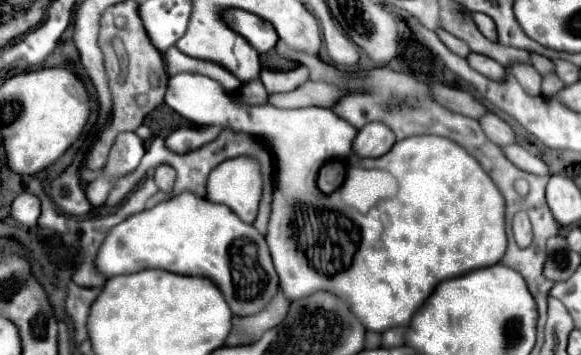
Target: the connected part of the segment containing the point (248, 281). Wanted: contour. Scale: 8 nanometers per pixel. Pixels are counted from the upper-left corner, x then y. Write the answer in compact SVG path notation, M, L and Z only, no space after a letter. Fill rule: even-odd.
M193 192L171 196L151 210L133 214L117 224L99 248L95 264L109 278L147 268L161 268L183 276L207 276L221 288L227 304L239 316L261 312L279 286L267 242L257 228L245 224L227 206L199 198ZM245 304L247 312L243 310Z

